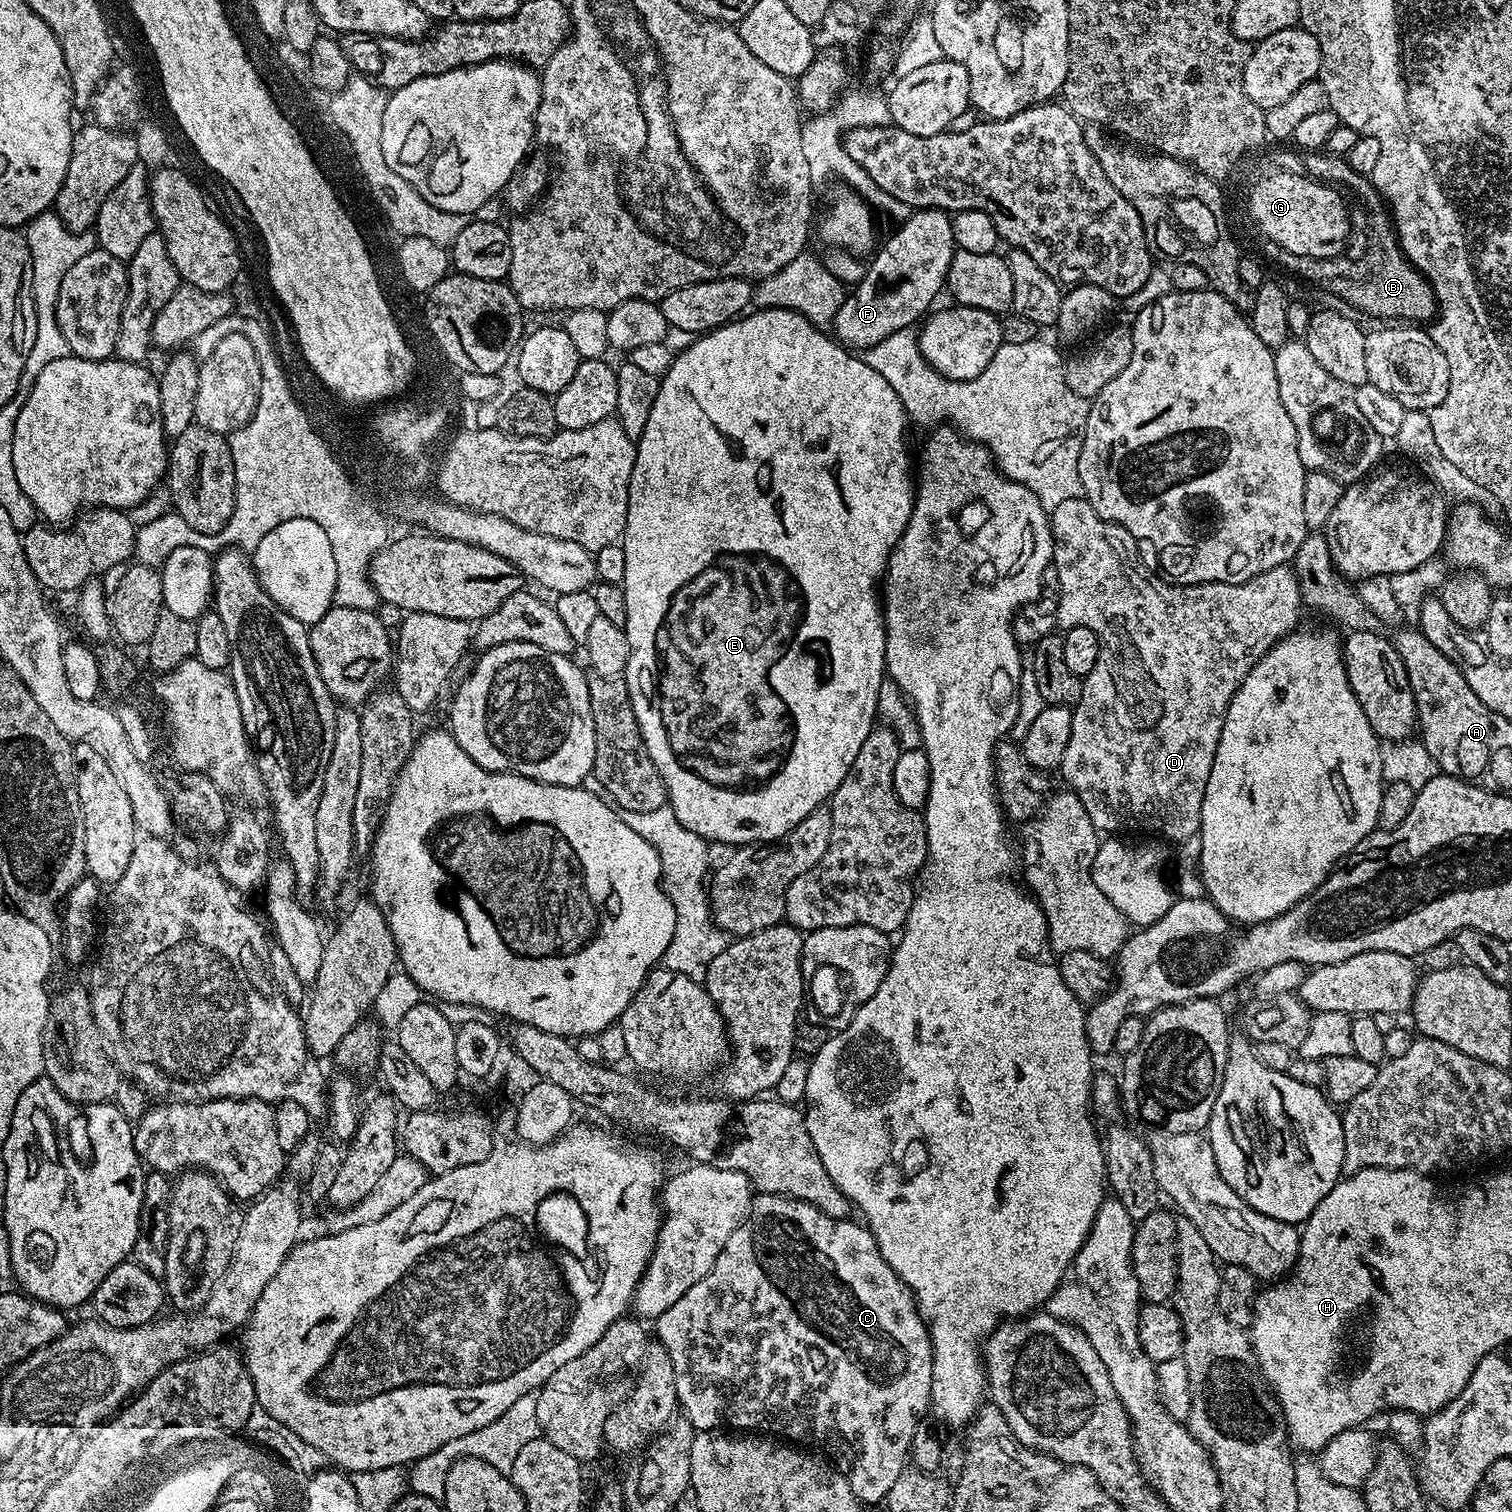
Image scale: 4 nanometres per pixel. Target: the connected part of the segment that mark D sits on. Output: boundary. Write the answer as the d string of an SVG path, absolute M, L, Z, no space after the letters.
M1079 495L1074 498L1066 498L1066 502L1058 502L1058 506L1051 509L1050 523L1052 526L1052 564L1054 565L1054 576L1056 572L1056 584L1060 587L1058 591L1058 599L1056 601L1056 622L1061 629L1067 630L1074 626L1086 626L1090 630L1096 632L1096 637L1100 643L1100 662L1094 675L1091 677L1090 686L1084 687L1082 690L1082 698L1074 706L1072 714L1072 729L1070 730L1070 742L1066 742L1066 754L1062 758L1060 767L1058 769L1059 775L1064 775L1064 780L1070 791L1080 799L1082 806L1086 806L1086 814L1090 814L1090 822L1094 822L1097 833L1100 834L1147 834L1152 838L1163 838L1165 841L1174 840L1174 842L1181 842L1190 838L1191 835L1199 833L1200 819L1202 818L1202 798L1206 794L1206 782L1210 782L1210 766L1214 766L1214 754L1218 750L1218 742L1222 738L1222 726L1224 725L1224 715L1230 706L1230 702L1234 698L1234 694L1239 690L1240 684L1246 678L1246 674L1250 674L1250 670L1262 659L1267 652L1275 646L1284 636L1293 631L1297 627L1296 624L1300 620L1300 612L1302 613L1302 601L1300 598L1300 583L1296 581L1296 574L1292 571L1288 564L1279 564L1274 566L1274 570L1266 570L1262 574L1258 574L1254 578L1250 578L1241 584L1227 584L1226 582L1210 582L1209 584L1174 584L1171 582L1164 582L1160 585L1158 581L1151 580L1148 576L1143 576L1136 568L1131 568L1118 553L1112 549L1112 544L1108 541L1108 536L1112 536L1118 532L1117 525L1109 524L1108 521L1103 520L1092 507L1088 505L1087 500L1081 498Z

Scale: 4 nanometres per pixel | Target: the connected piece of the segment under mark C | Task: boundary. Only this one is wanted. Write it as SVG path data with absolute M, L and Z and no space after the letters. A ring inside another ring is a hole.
M757 1195L752 1201L751 1208L748 1209L748 1217L740 1223L738 1230L734 1230L734 1234L730 1234L730 1239L726 1241L726 1246L722 1246L722 1254L718 1254L710 1274L706 1274L706 1278L702 1278L702 1282L694 1282L694 1286L690 1286L690 1290L686 1290L686 1294L682 1294L682 1298L678 1298L678 1302L674 1302L674 1306L670 1306L670 1310L666 1310L656 1317L654 1327L656 1327L655 1339L664 1347L666 1354L670 1354L670 1362L674 1366L676 1402L679 1411L682 1413L683 1419L689 1420L696 1432L755 1430L757 1433L771 1434L773 1437L783 1438L785 1441L795 1442L800 1446L813 1444L814 1447L821 1448L825 1452L823 1455L831 1461L836 1471L847 1478L854 1490L856 1499L860 1501L861 1505L876 1504L879 1500L880 1503L887 1501L890 1490L894 1487L894 1482L898 1482L898 1478L906 1470L906 1461L909 1459L912 1450L912 1439L914 1438L916 1427L925 1419L924 1415L929 1415L930 1412L932 1402L932 1339L924 1320L920 1317L920 1310L916 1306L916 1300L912 1297L912 1292L904 1285L902 1278L898 1278L898 1274L889 1266L886 1258L882 1258L882 1254L876 1245L876 1239L872 1237L872 1233L868 1231L863 1223L855 1224L852 1218L835 1220L826 1214L822 1214L822 1210L818 1210L813 1204L807 1204L801 1200L793 1200L786 1196Z

